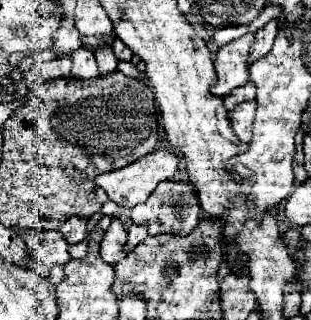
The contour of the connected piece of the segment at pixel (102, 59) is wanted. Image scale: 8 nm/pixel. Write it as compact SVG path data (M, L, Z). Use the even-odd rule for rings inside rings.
M111 44L97 46L97 48L93 50L93 54L95 54L95 60L97 60L97 64L99 64L99 72L101 72L101 74L107 74L107 72L117 70L117 58L115 58L115 54L113 54Z

